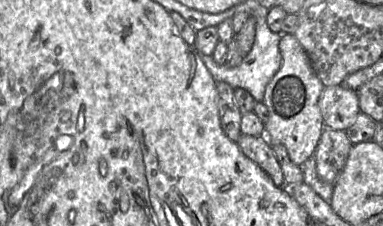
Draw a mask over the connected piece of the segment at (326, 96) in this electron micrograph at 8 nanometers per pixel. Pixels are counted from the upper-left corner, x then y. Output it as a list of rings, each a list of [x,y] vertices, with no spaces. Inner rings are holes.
[[[342,85],[324,87],[319,108],[325,128],[345,131],[360,113],[358,93]]]

